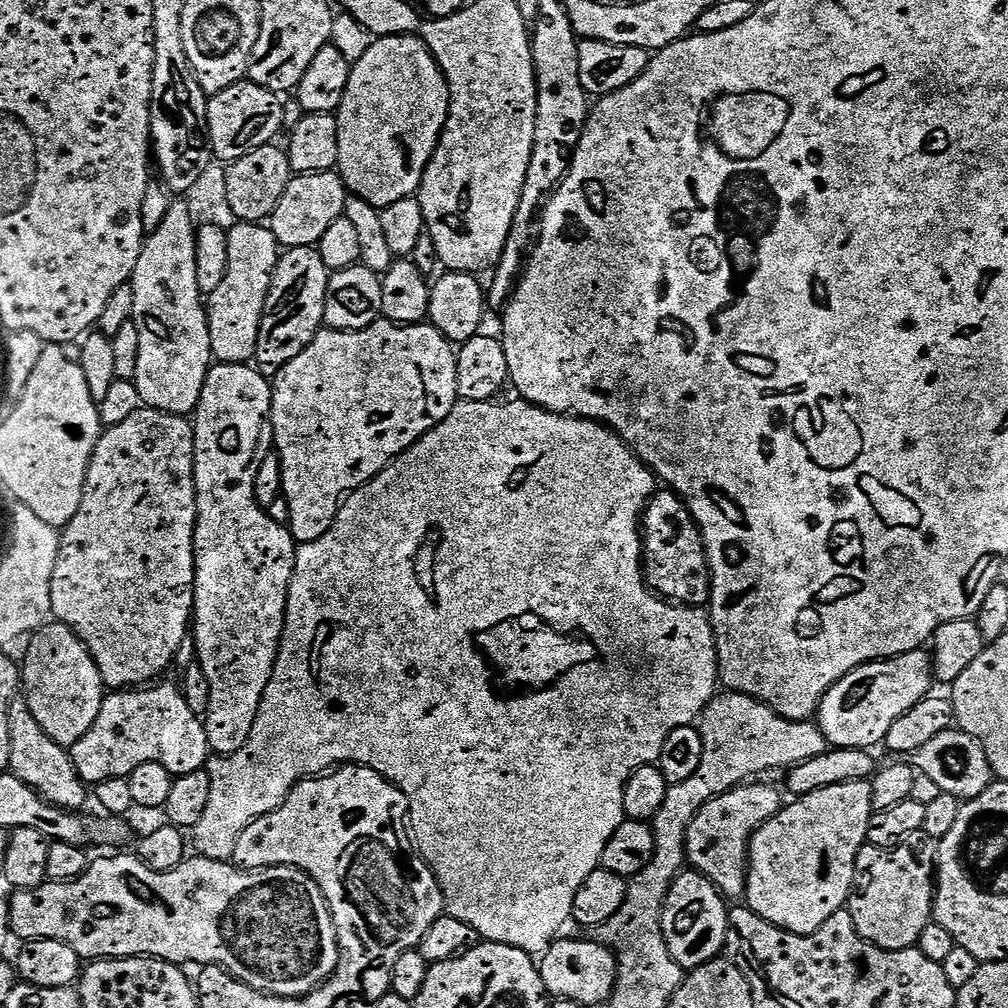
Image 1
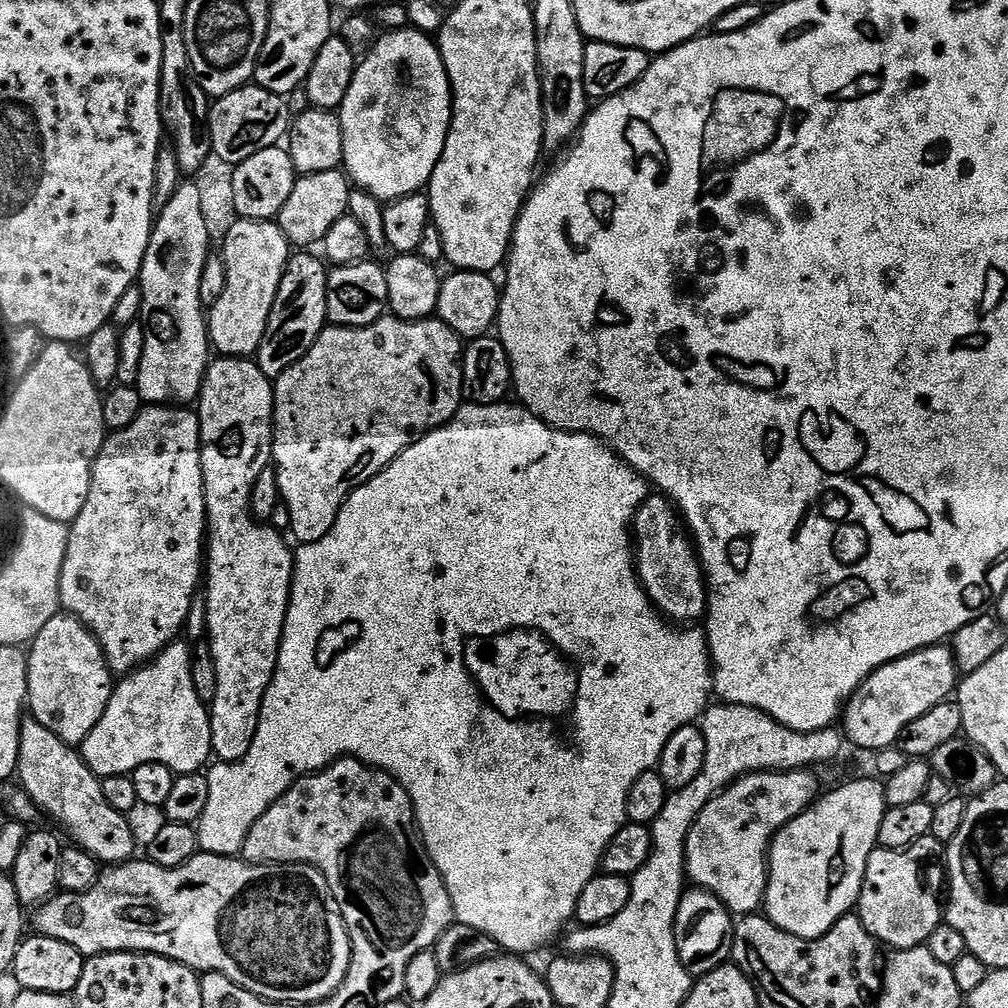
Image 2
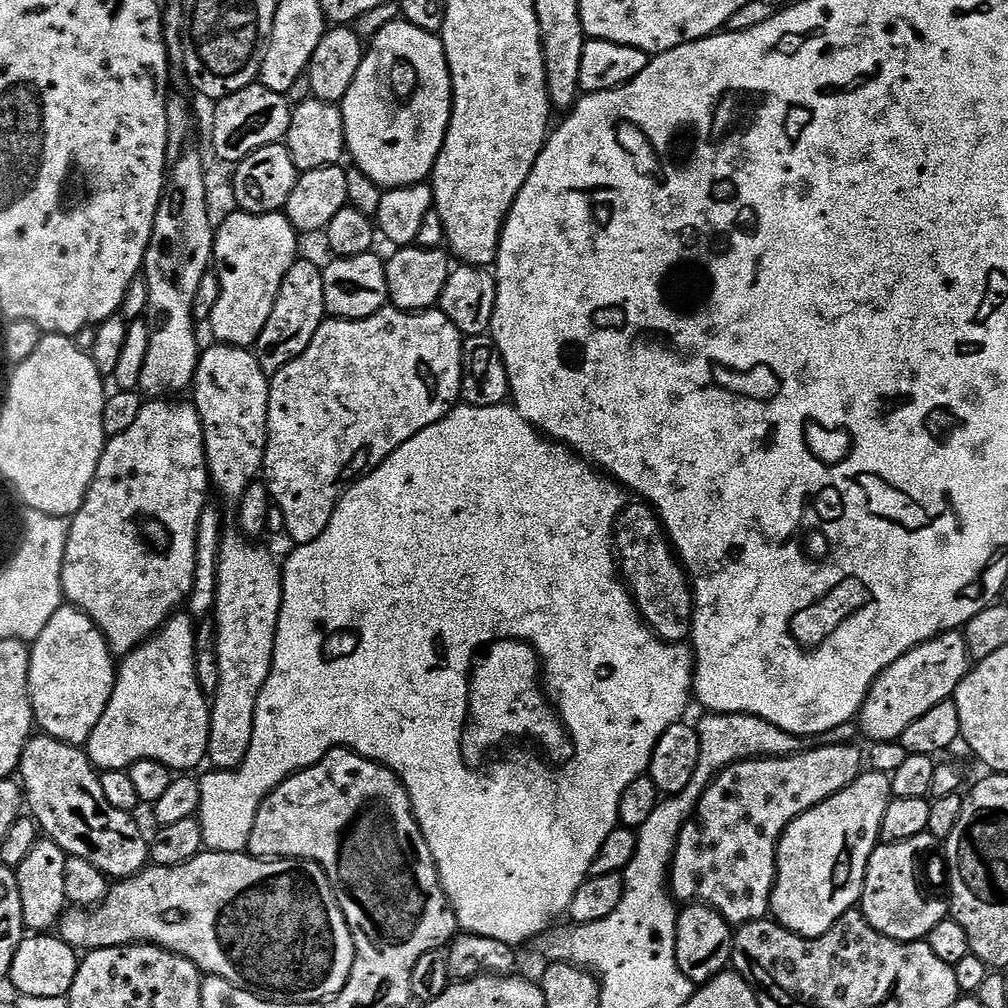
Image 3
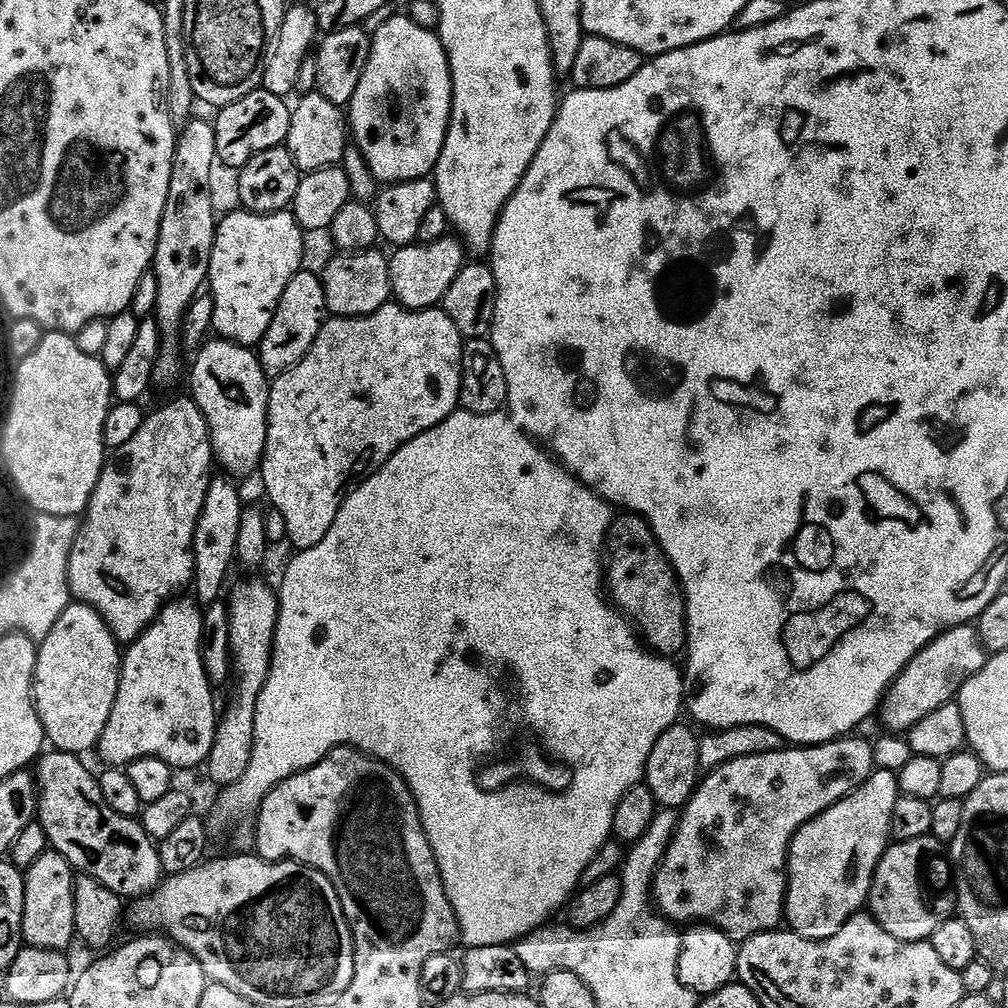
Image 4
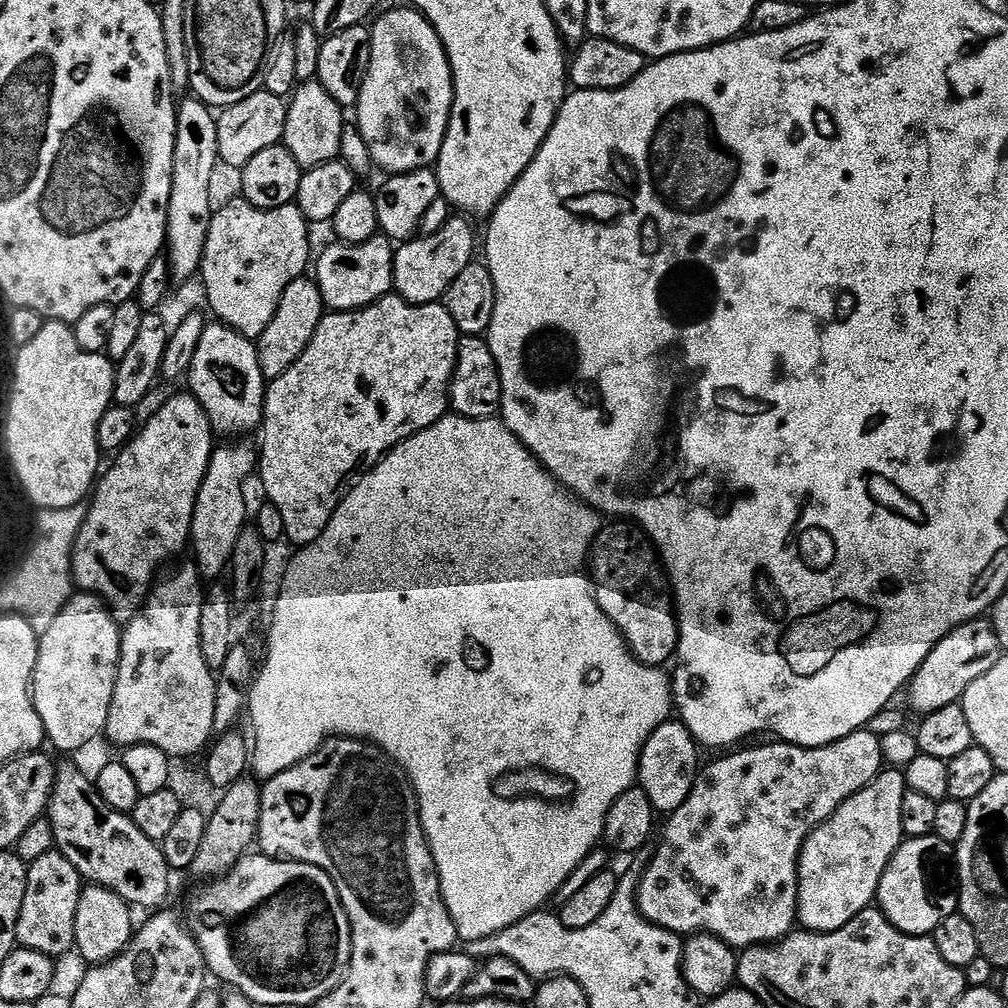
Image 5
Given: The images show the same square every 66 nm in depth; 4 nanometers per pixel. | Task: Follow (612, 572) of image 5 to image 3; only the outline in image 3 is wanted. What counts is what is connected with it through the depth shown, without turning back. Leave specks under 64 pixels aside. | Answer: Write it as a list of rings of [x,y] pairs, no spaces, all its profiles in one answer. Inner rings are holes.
[[[647,502],[635,503],[629,503],[616,519],[614,551],[618,568],[644,623],[661,640],[679,644],[692,635],[694,597],[690,577],[680,563],[655,508]]]

